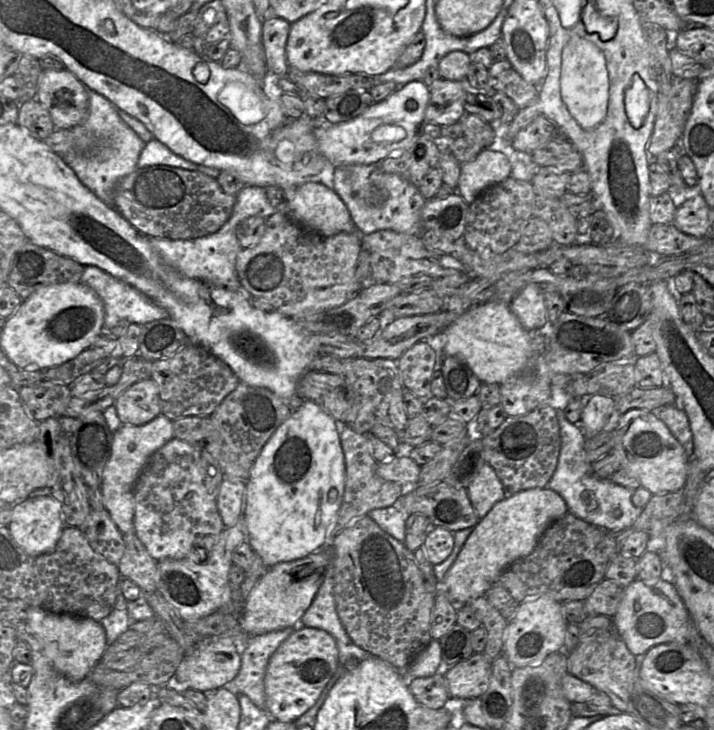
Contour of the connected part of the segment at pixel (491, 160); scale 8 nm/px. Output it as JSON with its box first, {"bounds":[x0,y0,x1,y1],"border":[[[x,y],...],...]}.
{"bounds":[456,148,511,205],"border":[[[485,148],[473,160],[461,164],[456,191],[470,205],[485,189],[505,180],[510,175],[511,164],[508,158],[500,151]]]}

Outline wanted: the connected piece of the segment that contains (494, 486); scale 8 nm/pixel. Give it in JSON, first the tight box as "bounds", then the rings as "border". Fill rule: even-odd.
{"bounds":[466,464,507,519],"border":[[[485,464],[466,488],[477,516],[481,519],[492,507],[503,500],[507,493],[494,469]]]}

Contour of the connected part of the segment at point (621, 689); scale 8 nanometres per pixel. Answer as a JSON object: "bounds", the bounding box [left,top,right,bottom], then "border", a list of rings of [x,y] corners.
{"bounds":[568,615,639,713],"border":[[[590,615],[580,625],[577,647],[568,655],[568,672],[605,693],[622,713],[632,713],[631,691],[638,677],[639,658],[634,656],[621,638],[613,618]]]}

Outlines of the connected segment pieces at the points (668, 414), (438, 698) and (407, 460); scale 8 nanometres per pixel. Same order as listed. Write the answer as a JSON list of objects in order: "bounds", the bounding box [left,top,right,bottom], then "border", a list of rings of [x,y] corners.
[{"bounds":[653,406,694,458],"border":[[[662,406],[653,410],[668,427],[673,436],[683,446],[689,458],[694,452],[694,439],[687,414],[676,406]]]},{"bounds":[408,672,449,709],"border":[[[438,672],[429,677],[417,677],[408,682],[408,688],[422,706],[439,709],[449,700],[444,676]]]},{"bounds":[376,455,421,488],"border":[[[408,455],[393,457],[388,461],[378,463],[376,469],[380,478],[398,483],[405,488],[417,485],[420,471],[421,466]]]}]

